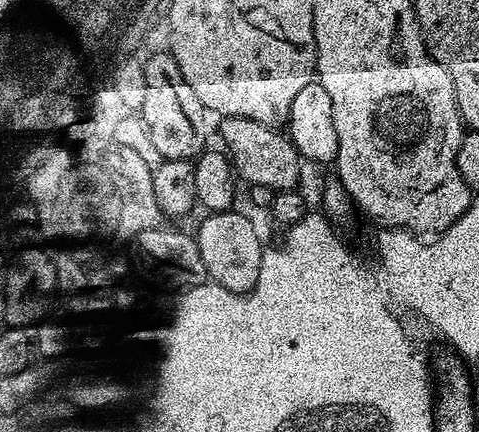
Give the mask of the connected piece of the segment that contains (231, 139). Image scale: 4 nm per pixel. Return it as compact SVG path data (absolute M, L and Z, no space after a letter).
M245 117L224 118L220 123L222 146L229 156L235 174L247 185L265 185L276 193L294 191L299 183L301 156L293 141L282 130L249 121Z

